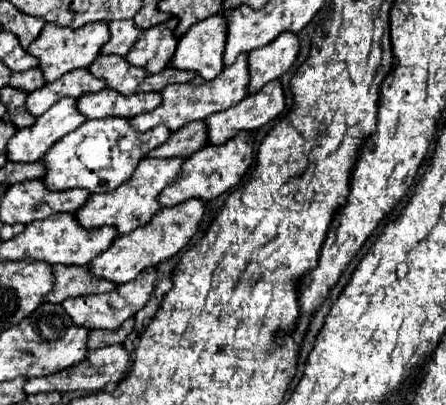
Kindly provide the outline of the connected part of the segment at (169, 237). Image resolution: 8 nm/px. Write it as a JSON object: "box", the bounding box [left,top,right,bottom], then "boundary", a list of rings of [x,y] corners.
{"box":[88,200,204,284],"boundary":[[[188,200],[188,202],[182,202],[174,208],[160,208],[148,224],[138,226],[134,232],[130,232],[126,236],[118,236],[106,252],[102,252],[94,260],[90,260],[88,270],[90,270],[90,274],[110,280],[114,284],[130,282],[144,268],[156,266],[168,258],[172,258],[174,254],[178,254],[188,244],[188,240],[196,234],[202,216],[204,216],[204,202],[202,200]]]}

